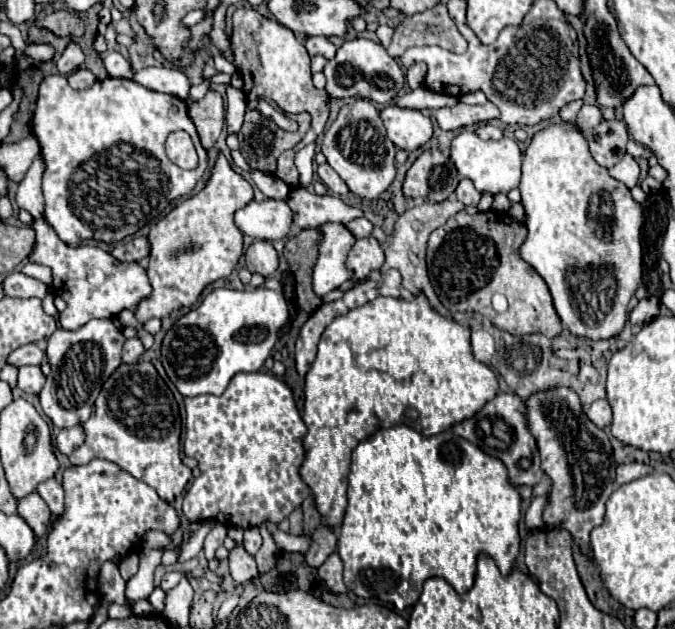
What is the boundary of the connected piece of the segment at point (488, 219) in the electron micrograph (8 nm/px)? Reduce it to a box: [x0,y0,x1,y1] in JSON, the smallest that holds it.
[428,210,562,338]

